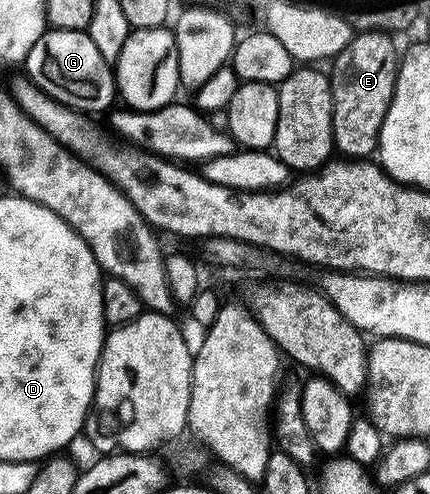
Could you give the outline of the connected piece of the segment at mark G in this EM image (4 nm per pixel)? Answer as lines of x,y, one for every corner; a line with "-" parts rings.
49,28
25,55
23,68
29,71
26,72
28,79
41,91
77,112
94,114
93,112
101,112
104,108
114,107
114,69
110,61
105,60
103,54
99,54
99,49
95,47
95,42
91,42
88,31

